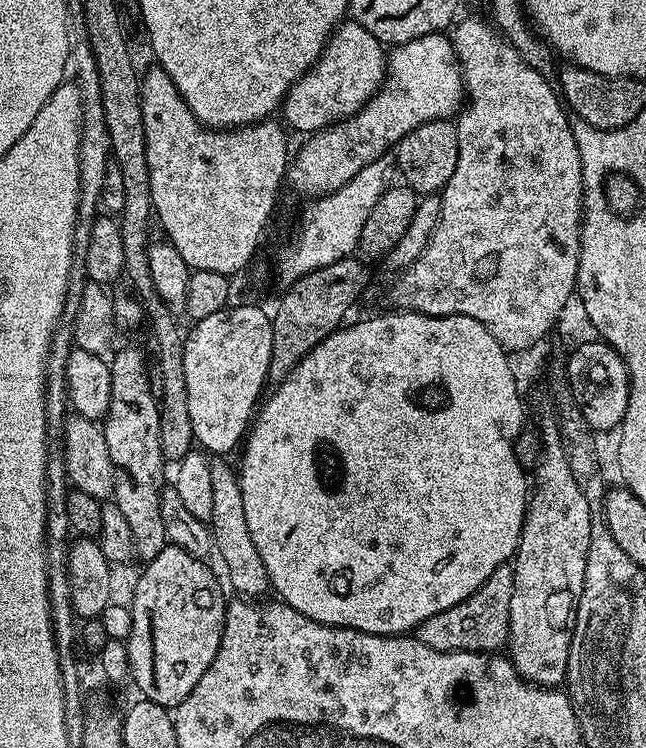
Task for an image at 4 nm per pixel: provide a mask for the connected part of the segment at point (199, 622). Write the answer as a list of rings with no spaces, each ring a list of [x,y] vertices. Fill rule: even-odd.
[[[166,546],[164,549],[162,549],[161,552],[159,552],[159,554],[157,554],[157,556],[154,559],[147,561],[147,563],[143,565],[144,573],[139,573],[139,575],[136,576],[137,588],[133,592],[133,600],[132,605],[130,607],[130,613],[132,613],[132,625],[130,625],[128,628],[128,636],[126,635],[126,643],[129,656],[129,670],[131,672],[130,680],[132,684],[136,683],[137,686],[140,687],[139,695],[143,697],[143,699],[153,700],[154,703],[160,704],[162,705],[162,707],[167,708],[169,710],[175,709],[176,705],[182,702],[182,698],[186,698],[186,694],[190,694],[190,690],[194,690],[194,686],[198,686],[198,678],[202,678],[202,674],[206,674],[206,670],[210,666],[210,662],[214,662],[214,654],[218,654],[218,646],[222,642],[222,630],[224,629],[224,610],[226,607],[226,599],[224,600],[225,589],[222,587],[222,584],[222,589],[220,589],[220,584],[218,581],[216,581],[215,574],[212,573],[211,570],[208,569],[207,566],[204,564],[207,563],[205,563],[205,561],[201,559],[201,557],[191,556],[191,554],[186,550],[182,550],[181,548],[177,548],[175,546]]]

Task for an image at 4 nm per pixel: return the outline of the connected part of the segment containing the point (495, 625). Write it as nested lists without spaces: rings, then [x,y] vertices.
[[[511,563],[498,566],[490,578],[477,592],[470,594],[458,606],[450,606],[450,610],[442,610],[442,614],[434,614],[415,629],[416,639],[421,640],[430,650],[439,652],[487,652],[496,654],[500,648],[509,643],[510,598],[514,594],[514,568]]]

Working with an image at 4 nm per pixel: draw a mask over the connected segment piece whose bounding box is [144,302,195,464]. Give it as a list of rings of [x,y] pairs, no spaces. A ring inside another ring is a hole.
[[[155,302],[145,306],[144,312],[146,316],[150,316],[152,330],[156,334],[159,368],[157,371],[163,384],[163,394],[158,402],[160,405],[160,441],[165,461],[176,464],[193,449],[195,439],[193,426],[190,425],[184,362],[184,346],[188,339],[189,329],[186,324],[184,326],[178,322],[179,317],[165,304]]]

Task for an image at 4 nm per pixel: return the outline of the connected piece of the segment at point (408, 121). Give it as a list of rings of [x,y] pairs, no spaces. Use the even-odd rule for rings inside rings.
[[[435,32],[434,34],[428,34],[422,38],[416,38],[405,44],[397,44],[387,53],[388,57],[388,70],[386,73],[386,79],[380,86],[380,91],[372,97],[371,100],[365,104],[362,110],[358,110],[351,116],[349,120],[343,120],[340,124],[335,124],[329,128],[324,128],[321,132],[311,133],[307,137],[308,140],[300,148],[300,153],[293,155],[290,160],[290,167],[286,173],[287,183],[293,184],[300,192],[305,192],[308,198],[315,198],[318,196],[323,196],[326,192],[333,192],[338,190],[346,182],[350,182],[350,178],[354,178],[354,174],[358,174],[358,170],[365,168],[370,162],[381,159],[385,154],[384,151],[391,149],[396,146],[403,136],[408,136],[411,131],[414,131],[416,127],[422,126],[424,123],[429,123],[431,120],[447,120],[449,118],[455,117],[459,113],[462,105],[465,103],[466,97],[464,94],[464,78],[460,71],[460,65],[456,62],[456,52],[452,48],[451,39],[444,32]]]

